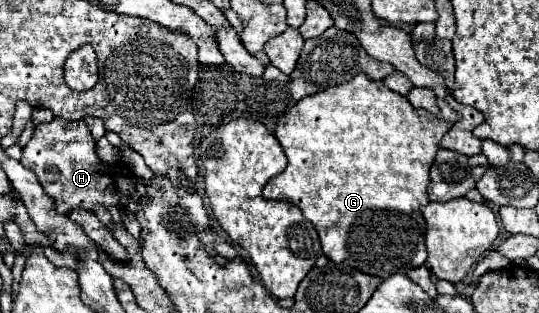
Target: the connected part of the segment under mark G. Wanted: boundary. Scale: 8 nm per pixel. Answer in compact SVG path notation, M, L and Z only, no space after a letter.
M366 74L292 102L282 118L280 102L292 100L266 100L266 126L272 128L272 122L278 122L274 136L284 148L288 166L264 186L262 196L296 204L318 230L322 252L332 262L346 262L378 278L388 278L396 272L408 274L422 266L426 262L426 222L420 206L428 202L428 172L440 140L452 124L414 108L406 96L392 92L382 82L370 80Z

